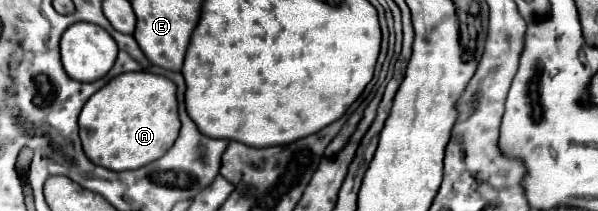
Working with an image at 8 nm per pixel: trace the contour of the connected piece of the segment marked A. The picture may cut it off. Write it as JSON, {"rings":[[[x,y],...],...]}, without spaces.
{"rings":[[[146,71],[116,75],[84,103],[78,129],[84,153],[94,165],[102,165],[110,171],[140,169],[160,159],[178,137],[176,85],[162,75]]]}

